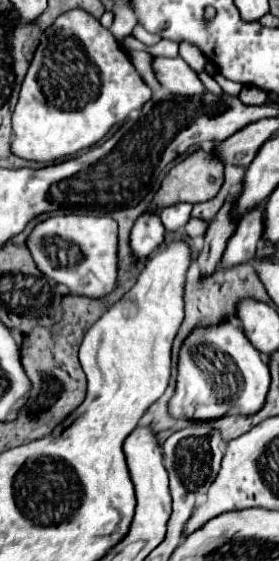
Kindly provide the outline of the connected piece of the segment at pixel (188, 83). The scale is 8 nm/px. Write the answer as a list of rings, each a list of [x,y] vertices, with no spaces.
[[[154,58],[154,70],[158,72],[158,80],[164,88],[168,88],[172,94],[178,96],[204,96],[206,88],[202,80],[198,78],[198,72],[194,72],[186,62],[176,58]]]

